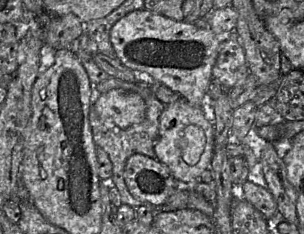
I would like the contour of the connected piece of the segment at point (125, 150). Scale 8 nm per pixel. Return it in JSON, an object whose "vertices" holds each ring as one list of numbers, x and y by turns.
{"vertices":[[153,93,148,95,142,95,142,98,146,104,146,115,142,122,135,124,129,128,121,129,114,124,105,124,104,121,99,117,94,107,91,106,89,110,89,123,91,126,93,141,96,146,102,148,109,156,112,162,112,177,111,182,117,188,120,200,122,203,127,204,133,208,139,206,146,206,152,212,156,213,159,208,152,206,148,202,138,200,134,198,128,191,124,181,124,169,127,159,133,154,143,154,152,159,156,159,154,146,160,139,159,122,160,116,165,109,165,105,159,101]]}

